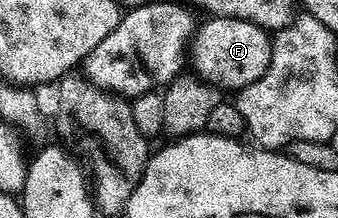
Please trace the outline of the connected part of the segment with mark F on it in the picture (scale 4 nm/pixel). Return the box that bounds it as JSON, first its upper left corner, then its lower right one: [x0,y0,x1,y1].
[187,17,273,93]

